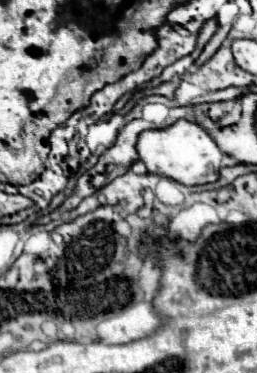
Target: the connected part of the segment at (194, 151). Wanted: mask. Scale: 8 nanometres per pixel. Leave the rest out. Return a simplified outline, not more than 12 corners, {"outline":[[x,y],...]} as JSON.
{"outline":[[178,120],[142,132],[148,172],[186,186],[216,182],[224,152]]}

